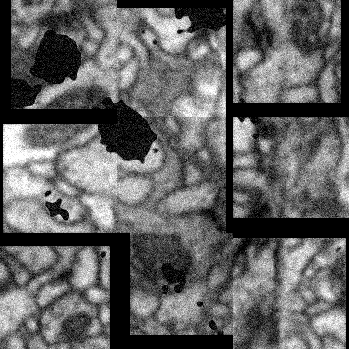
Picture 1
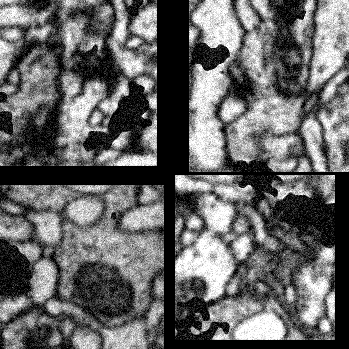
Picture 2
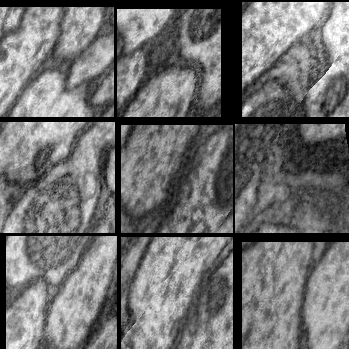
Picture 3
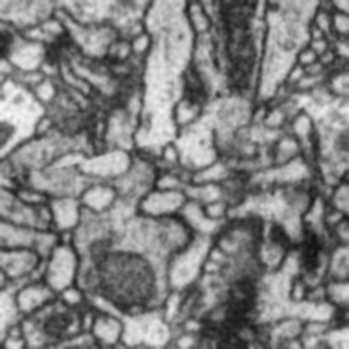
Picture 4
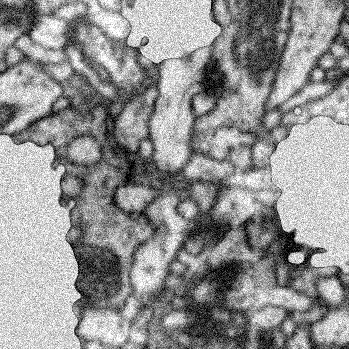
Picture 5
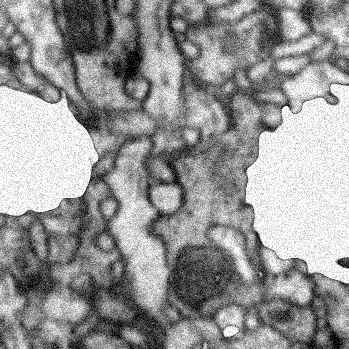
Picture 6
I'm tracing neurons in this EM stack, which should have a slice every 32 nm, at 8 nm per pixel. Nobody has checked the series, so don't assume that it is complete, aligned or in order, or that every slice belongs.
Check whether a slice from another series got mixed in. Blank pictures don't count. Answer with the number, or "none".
3

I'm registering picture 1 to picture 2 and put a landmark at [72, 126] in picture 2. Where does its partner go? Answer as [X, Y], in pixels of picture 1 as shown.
[287, 276]

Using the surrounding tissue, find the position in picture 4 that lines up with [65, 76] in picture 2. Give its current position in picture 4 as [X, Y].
[265, 252]

